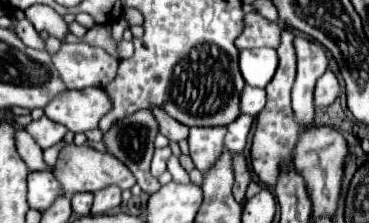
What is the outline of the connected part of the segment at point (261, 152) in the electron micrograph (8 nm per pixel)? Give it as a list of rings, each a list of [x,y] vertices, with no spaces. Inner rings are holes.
[[[285,29],[281,33],[281,45],[277,49],[279,53],[279,67],[275,77],[271,79],[271,83],[265,87],[267,91],[267,105],[263,107],[263,111],[257,115],[257,127],[253,133],[253,143],[251,143],[251,165],[253,171],[257,173],[257,177],[261,179],[261,183],[275,187],[277,179],[279,179],[279,167],[281,163],[287,163],[287,159],[291,159],[297,137],[299,137],[299,123],[293,117],[293,109],[291,109],[291,87],[295,81],[295,47],[293,47],[293,31]]]

